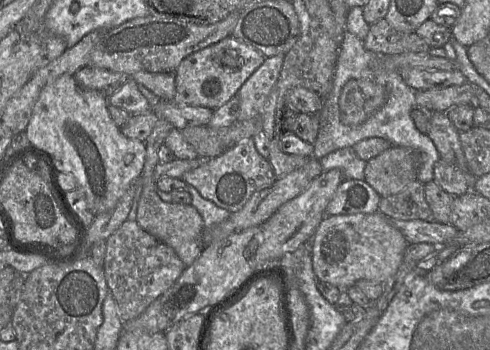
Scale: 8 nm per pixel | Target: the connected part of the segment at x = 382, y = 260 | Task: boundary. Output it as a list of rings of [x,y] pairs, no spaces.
[[[380,212],[325,216],[311,239],[312,268],[318,281],[344,290],[359,280],[384,283],[404,262],[408,245],[400,230]]]

